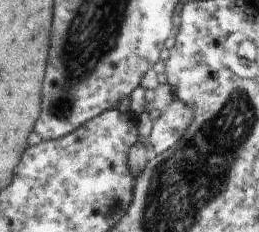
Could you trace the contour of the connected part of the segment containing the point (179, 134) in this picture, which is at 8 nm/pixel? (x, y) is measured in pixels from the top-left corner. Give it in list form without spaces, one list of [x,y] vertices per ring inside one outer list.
[[[174,99],[154,121],[149,135],[155,153],[160,154],[182,141],[193,121],[193,109],[181,99]]]

